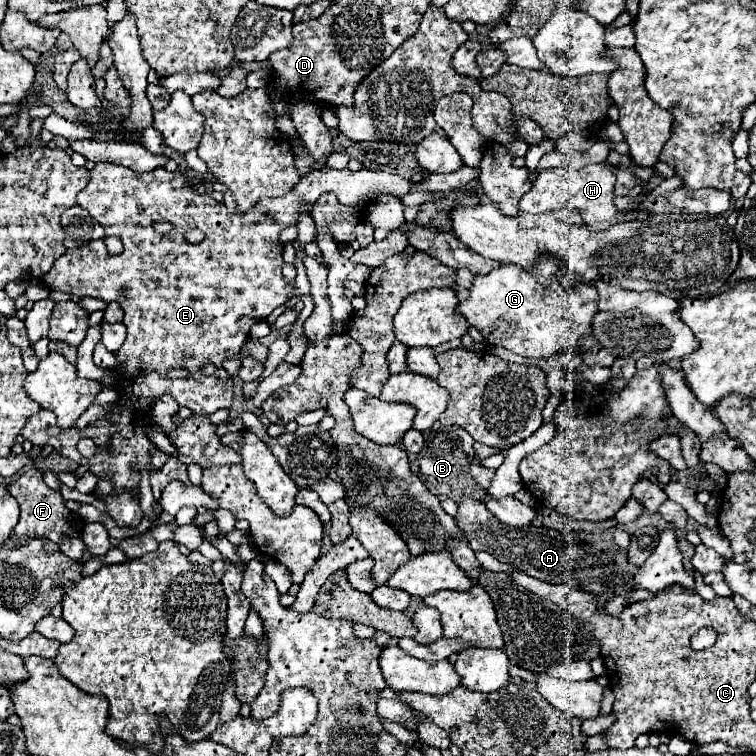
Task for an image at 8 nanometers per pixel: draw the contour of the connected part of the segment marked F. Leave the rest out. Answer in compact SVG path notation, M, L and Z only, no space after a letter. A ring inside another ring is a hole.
M30 468L22 472L14 482L8 484L8 492L18 500L20 504L20 520L12 532L12 536L6 540L6 544L14 544L18 540L34 538L34 536L46 536L54 544L58 544L60 552L66 554L68 558L80 560L84 552L84 542L82 542L82 528L84 522L78 518L76 512L70 512L64 506L64 500L60 492L50 490L44 482L44 472L38 468Z

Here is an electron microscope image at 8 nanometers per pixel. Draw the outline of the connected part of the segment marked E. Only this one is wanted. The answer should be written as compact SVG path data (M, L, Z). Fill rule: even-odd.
M96 162L90 174L88 186L78 194L78 204L104 226L106 236L118 236L122 240L124 252L120 256L110 256L104 238L78 250L66 250L44 276L44 284L56 292L102 298L104 302L118 302L122 306L122 322L128 328L128 336L120 350L114 352L116 368L112 370L112 386L120 394L112 404L114 412L106 412L102 418L90 422L78 436L64 430L58 434L56 418L52 418L52 414L42 416L42 410L24 424L22 436L40 448L54 448L64 458L70 458L68 454L78 454L76 442L80 436L92 438L98 452L88 460L90 472L100 480L112 480L114 494L132 490L138 498L140 468L148 468L150 480L156 480L156 476L166 480L188 480L186 464L178 458L168 458L160 470L152 466L154 444L148 440L146 430L152 424L150 408L156 400L170 394L180 406L188 406L193 414L202 416L230 408L232 378L226 372L202 376L200 364L202 360L214 360L220 368L222 360L242 350L250 336L250 328L286 302L294 286L286 284L282 278L284 260L278 234L284 226L298 222L302 202L304 208L311 211L322 194L334 192L340 206L362 208L368 194L374 192L396 194L398 198L410 192L448 192L476 178L478 168L462 166L452 174L430 174L418 184L396 174L366 168L358 172L348 168L322 168L302 177L286 196L262 198L252 210L232 214L210 194L198 194L182 172L168 172L164 168L134 172L124 166ZM160 220L172 224L170 234L162 236L154 230ZM192 228L204 232L202 242L186 242L184 232ZM170 368L184 368L190 376L166 378L164 374ZM220 392L228 394L228 406L220 402ZM132 464L136 464L136 468L132 468Z

